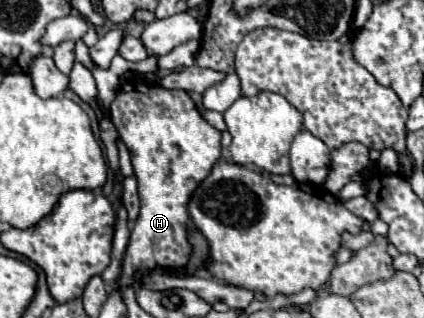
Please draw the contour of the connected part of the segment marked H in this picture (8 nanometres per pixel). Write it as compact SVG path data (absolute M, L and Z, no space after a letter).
M127 81L111 103L111 119L131 153L133 171L139 183L141 211L133 223L129 247L123 259L123 285L135 283L135 269L173 267L187 263L191 247L187 241L187 201L197 185L209 175L221 157L221 133L197 111L195 101L183 89L165 89Z

